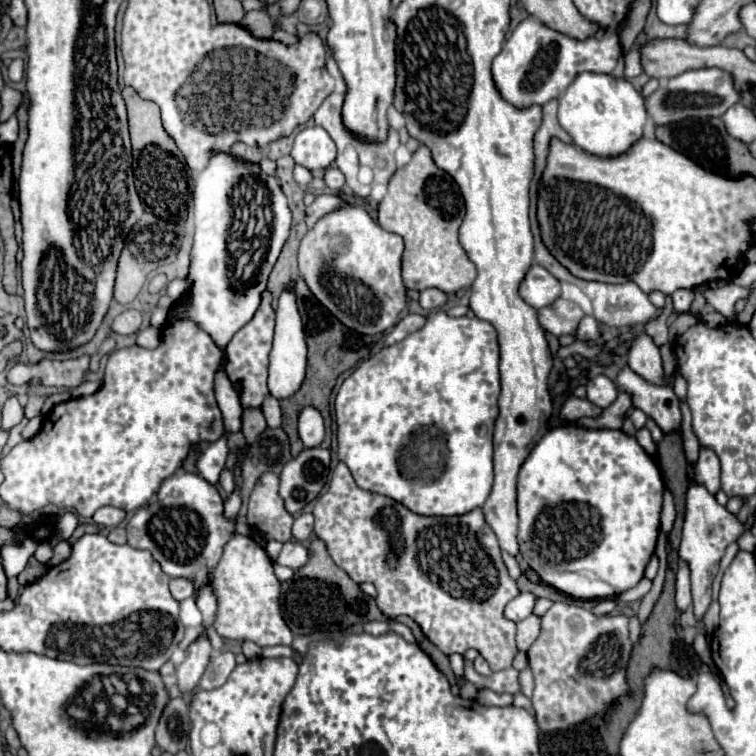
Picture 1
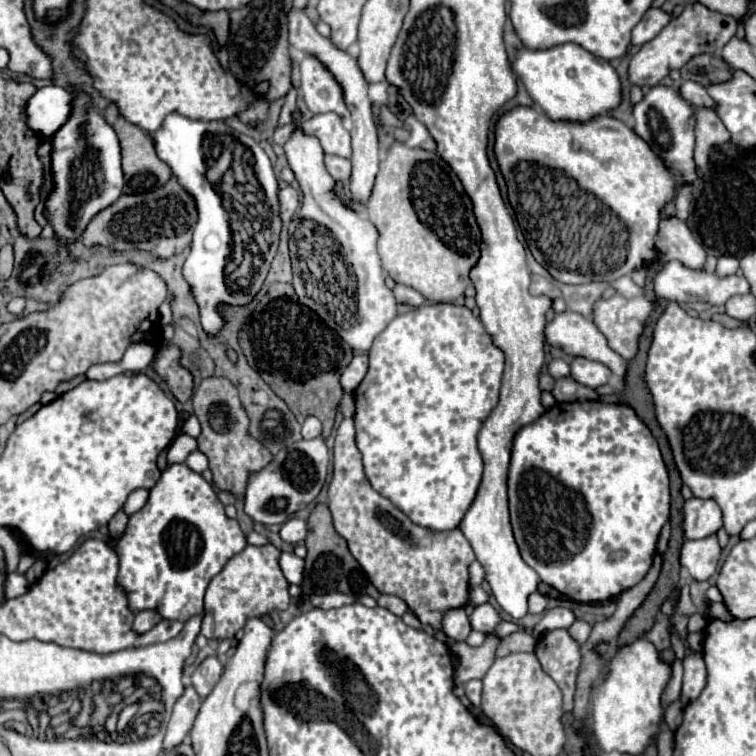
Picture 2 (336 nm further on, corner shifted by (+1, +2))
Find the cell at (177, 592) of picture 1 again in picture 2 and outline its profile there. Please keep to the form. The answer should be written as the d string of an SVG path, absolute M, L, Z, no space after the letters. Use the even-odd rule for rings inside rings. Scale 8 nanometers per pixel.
M143 610L143 612L139 612L137 616L135 616L135 620L133 620L133 632L135 634L145 634L145 632L149 632L155 624L159 624L161 622L161 616L157 614L157 612L153 612L153 610Z

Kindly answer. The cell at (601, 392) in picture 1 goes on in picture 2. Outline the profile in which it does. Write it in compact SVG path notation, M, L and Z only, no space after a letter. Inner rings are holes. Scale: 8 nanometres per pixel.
M575 358L571 362L571 376L583 386L597 388L597 386L607 384L611 370L601 362L593 362L593 360L587 360L587 358Z

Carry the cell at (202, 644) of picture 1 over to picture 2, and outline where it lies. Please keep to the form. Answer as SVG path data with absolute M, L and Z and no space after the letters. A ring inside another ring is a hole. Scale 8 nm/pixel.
M187 686L183 696L177 700L177 704L173 708L173 716L169 720L167 734L163 738L163 752L169 752L169 750L173 750L173 746L179 746L183 742L183 738L189 734L189 730L193 726L199 706L201 706L201 698L193 690L193 686Z

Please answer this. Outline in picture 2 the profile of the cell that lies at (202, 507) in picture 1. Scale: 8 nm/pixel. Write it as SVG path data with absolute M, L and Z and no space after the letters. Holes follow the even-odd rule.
M185 464L169 466L151 488L147 504L129 516L121 538L109 540L119 556L117 584L127 594L133 614L155 610L165 620L181 620L203 612L203 596L215 574L239 554L247 542L237 520L225 516L213 486Z

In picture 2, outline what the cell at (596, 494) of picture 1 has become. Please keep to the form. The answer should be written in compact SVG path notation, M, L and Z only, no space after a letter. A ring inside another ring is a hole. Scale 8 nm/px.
M601 400L563 402L549 408L535 422L517 430L513 438L513 450L511 450L511 462L509 462L507 492L509 492L511 526L523 560L539 574L539 578L545 584L557 588L561 594L565 594L575 602L605 602L605 600L617 598L623 590L629 590L631 586L641 582L653 562L659 532L663 524L669 520L669 476L659 452L659 444L653 438L651 430L637 418L635 410L625 404L605 404Z

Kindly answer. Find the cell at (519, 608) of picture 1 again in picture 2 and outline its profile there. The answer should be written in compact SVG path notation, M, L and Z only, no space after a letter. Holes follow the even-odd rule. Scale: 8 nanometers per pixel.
M481 604L469 614L469 622L471 622L473 630L479 630L479 632L487 634L501 622L501 618L491 604Z

